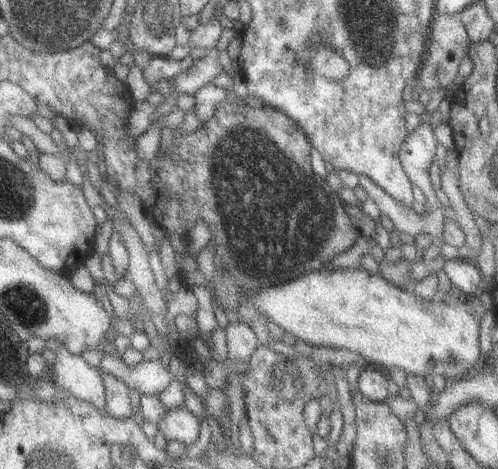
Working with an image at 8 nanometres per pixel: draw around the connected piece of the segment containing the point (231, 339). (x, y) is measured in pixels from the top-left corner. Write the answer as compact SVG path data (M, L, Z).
M231 318L225 327L226 360L247 363L255 347L260 343L256 340L251 327L247 323Z

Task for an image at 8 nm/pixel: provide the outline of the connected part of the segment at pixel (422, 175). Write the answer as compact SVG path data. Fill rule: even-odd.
M423 120L413 131L406 134L398 152L403 173L409 183L423 193L431 209L441 207L428 176L429 168L435 159L435 146L432 129L429 123Z

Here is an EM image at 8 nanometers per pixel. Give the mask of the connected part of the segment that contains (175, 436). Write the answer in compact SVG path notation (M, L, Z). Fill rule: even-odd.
M183 407L165 410L159 419L157 431L165 441L173 440L189 448L199 436L199 420Z

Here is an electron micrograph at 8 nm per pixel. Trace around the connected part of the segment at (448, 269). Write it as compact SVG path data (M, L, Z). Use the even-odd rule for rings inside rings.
M457 258L445 259L441 270L447 275L452 288L457 288L463 297L479 294L482 278L477 265L457 262Z

